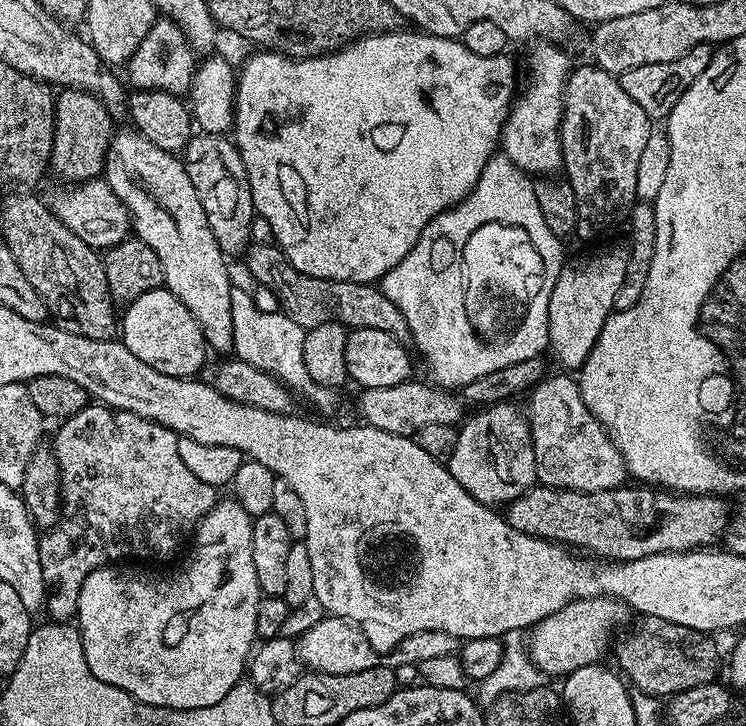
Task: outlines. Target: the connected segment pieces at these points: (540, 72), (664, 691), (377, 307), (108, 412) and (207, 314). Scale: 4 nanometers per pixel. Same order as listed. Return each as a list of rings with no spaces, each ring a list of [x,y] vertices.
[[[540,42],[533,47],[536,49],[528,56],[528,85],[525,88],[523,85],[522,91],[515,97],[508,110],[508,117],[504,120],[504,129],[500,132],[498,144],[503,155],[529,174],[556,174],[564,167],[560,124],[564,121],[564,86],[568,82],[568,73],[572,71],[574,61],[560,47],[556,42]]]
[[[653,616],[643,617],[639,622],[636,632],[630,633],[614,648],[614,656],[616,652],[616,660],[620,663],[619,671],[637,693],[645,692],[644,696],[648,698],[667,698],[687,688],[711,684],[717,679],[716,671],[719,668],[721,671],[722,660],[720,664],[720,652],[709,633],[690,630]]]
[[[249,243],[246,253],[248,260],[248,272],[264,288],[276,292],[280,299],[279,311],[289,316],[298,326],[305,330],[323,324],[343,324],[345,328],[365,328],[366,330],[382,330],[385,334],[396,337],[401,342],[411,341],[410,326],[406,326],[406,318],[402,316],[402,310],[386,298],[376,284],[359,284],[349,280],[326,280],[302,274],[290,266],[286,254],[270,245],[258,245]]]
[[[99,402],[89,403],[88,407],[83,408],[78,414],[67,417],[64,424],[56,432],[56,448],[54,455],[60,467],[60,498],[62,501],[62,511],[59,520],[56,521],[51,530],[45,531],[40,536],[40,557],[42,558],[42,574],[48,583],[48,603],[46,612],[53,621],[68,622],[75,617],[76,607],[78,606],[78,594],[82,590],[82,582],[94,570],[105,567],[109,562],[120,562],[127,556],[141,556],[148,560],[151,556],[172,556],[176,552],[176,547],[184,540],[184,535],[191,533],[200,519],[218,502],[217,489],[206,486],[206,482],[201,482],[192,473],[186,462],[178,454],[178,442],[180,437],[171,432],[166,426],[162,426],[153,420],[142,418],[133,412],[124,412],[121,408],[109,408],[108,405]]]
[[[134,130],[127,131],[113,135],[104,164],[104,179],[126,206],[135,239],[146,242],[146,246],[158,254],[164,275],[163,287],[173,292],[178,302],[194,314],[205,345],[211,351],[213,348],[216,352],[224,352],[220,354],[231,353],[234,281],[228,277],[229,261],[214,238],[214,230],[210,230],[210,222],[206,222],[206,212],[194,184],[175,153],[157,148]]]

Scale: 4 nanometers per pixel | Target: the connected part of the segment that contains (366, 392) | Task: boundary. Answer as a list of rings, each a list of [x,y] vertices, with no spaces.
[[[409,378],[406,383],[398,386],[374,386],[363,389],[359,393],[360,416],[364,419],[361,421],[367,427],[386,430],[386,434],[410,437],[415,437],[416,431],[422,426],[459,425],[466,416],[461,397],[439,386],[428,384],[419,384],[416,378]]]

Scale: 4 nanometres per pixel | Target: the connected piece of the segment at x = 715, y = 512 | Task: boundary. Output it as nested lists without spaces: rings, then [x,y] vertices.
[[[533,486],[507,505],[506,518],[510,526],[522,530],[522,534],[571,546],[608,562],[637,560],[663,552],[695,552],[715,545],[712,543],[727,531],[730,506],[728,508],[723,497],[673,494],[652,486],[628,487],[575,492]]]

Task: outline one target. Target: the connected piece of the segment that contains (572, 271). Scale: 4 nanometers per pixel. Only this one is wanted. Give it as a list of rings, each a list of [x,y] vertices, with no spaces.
[[[624,243],[616,244],[614,246],[608,246],[598,252],[594,252],[592,254],[588,254],[586,256],[580,256],[574,259],[572,262],[567,261],[560,269],[559,276],[557,282],[554,284],[554,291],[550,296],[550,306],[548,307],[548,341],[549,341],[549,349],[551,352],[553,351],[557,360],[564,366],[572,369],[568,370],[578,370],[581,365],[584,364],[585,358],[589,356],[590,350],[594,346],[594,342],[598,338],[598,334],[601,333],[602,326],[605,325],[605,320],[608,316],[610,316],[614,310],[614,300],[617,298],[618,289],[622,286],[622,281],[626,276],[626,267],[629,266],[629,247]]]

